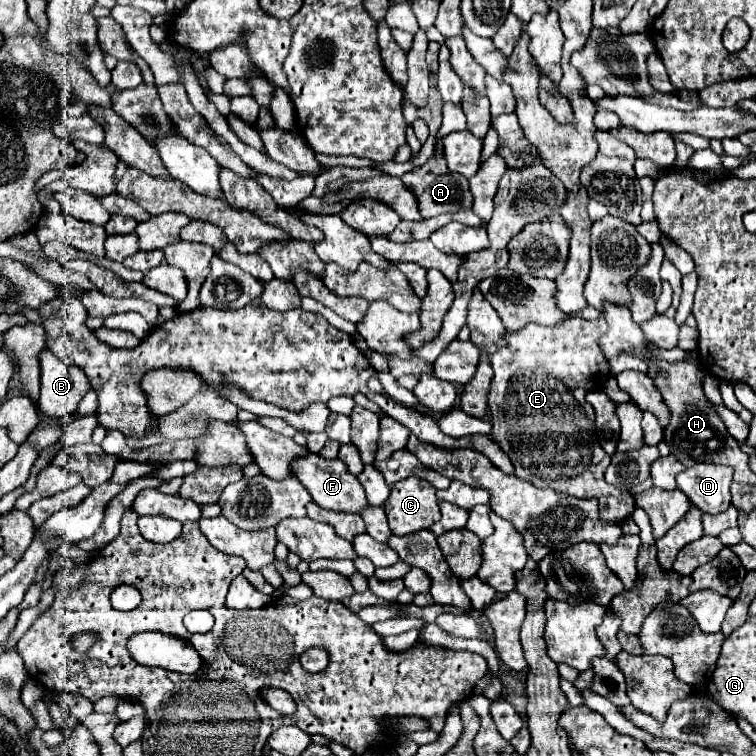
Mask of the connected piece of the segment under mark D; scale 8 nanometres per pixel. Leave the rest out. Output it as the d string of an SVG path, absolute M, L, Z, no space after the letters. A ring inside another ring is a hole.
M695 463L693 467L677 475L677 487L697 509L705 513L723 513L731 505L731 479L731 467L715 463Z

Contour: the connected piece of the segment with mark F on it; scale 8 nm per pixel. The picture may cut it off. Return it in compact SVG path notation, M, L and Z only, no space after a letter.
M309 453L305 457L299 457L293 461L293 477L299 479L307 491L311 493L313 501L319 507L331 509L331 511L349 511L349 513L359 513L365 505L365 491L359 485L359 481L347 471L347 465L341 459L323 459L321 455Z

